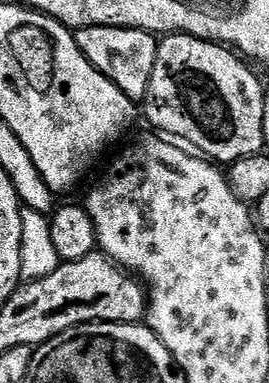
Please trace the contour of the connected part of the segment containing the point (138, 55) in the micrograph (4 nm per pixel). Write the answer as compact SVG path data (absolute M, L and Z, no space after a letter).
M92 26L77 29L74 40L80 46L84 58L88 58L88 62L92 62L92 66L100 70L104 78L111 80L128 99L135 102L145 101L150 89L152 70L156 66L159 45L159 41L151 33L135 28Z

